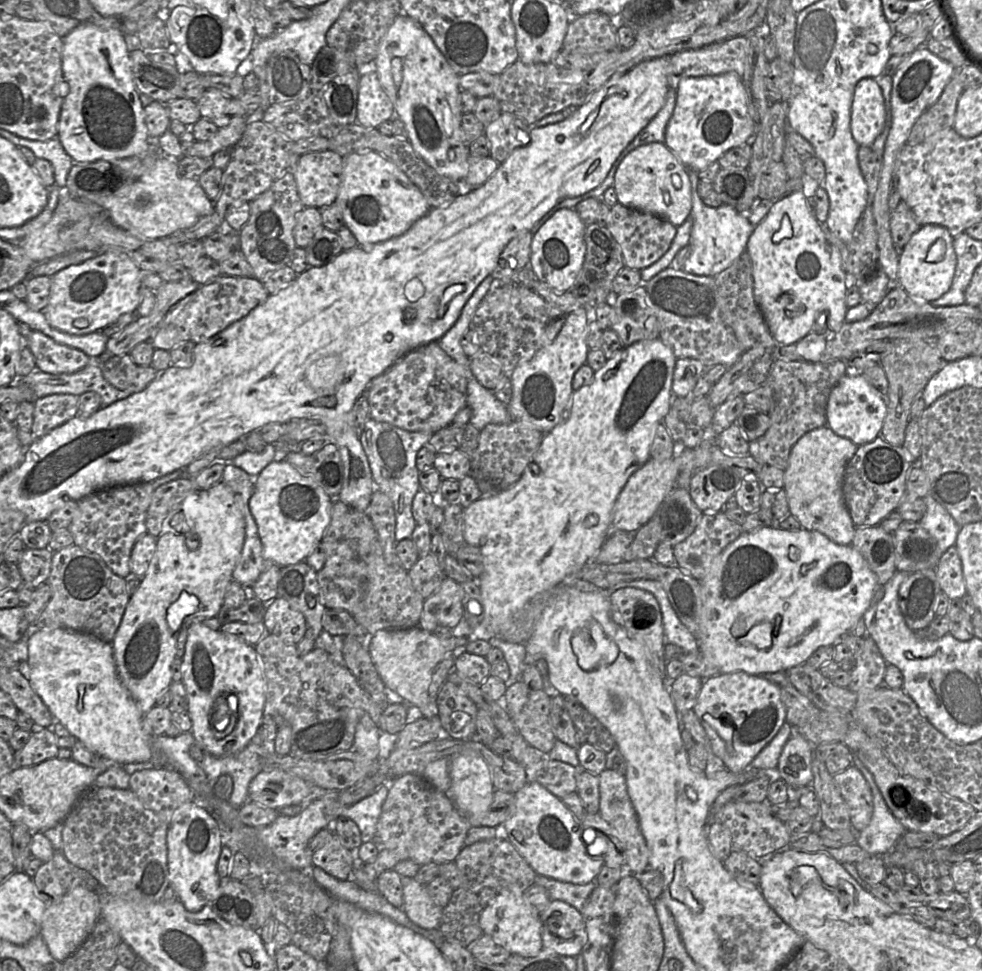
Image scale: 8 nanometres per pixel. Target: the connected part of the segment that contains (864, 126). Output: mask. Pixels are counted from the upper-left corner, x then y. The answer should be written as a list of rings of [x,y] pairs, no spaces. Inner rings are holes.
[[[863,78],[855,86],[850,128],[859,146],[872,146],[886,123],[884,97],[873,78]]]

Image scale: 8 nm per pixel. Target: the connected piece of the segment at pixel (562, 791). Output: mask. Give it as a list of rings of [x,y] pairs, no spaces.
[[[543,758],[525,767],[528,782],[537,782],[562,799],[577,791],[577,768],[558,760]]]

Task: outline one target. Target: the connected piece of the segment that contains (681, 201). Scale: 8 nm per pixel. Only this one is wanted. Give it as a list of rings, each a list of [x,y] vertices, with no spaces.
[[[662,142],[644,144],[631,151],[621,161],[615,173],[613,187],[618,202],[622,205],[657,215],[676,227],[684,223],[691,214],[692,193],[687,168],[678,162],[675,154]]]

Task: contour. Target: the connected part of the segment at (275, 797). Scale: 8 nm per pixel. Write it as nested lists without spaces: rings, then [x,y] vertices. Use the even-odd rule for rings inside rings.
[[[278,769],[261,771],[249,784],[249,800],[273,809],[307,804],[327,792],[328,790]]]

